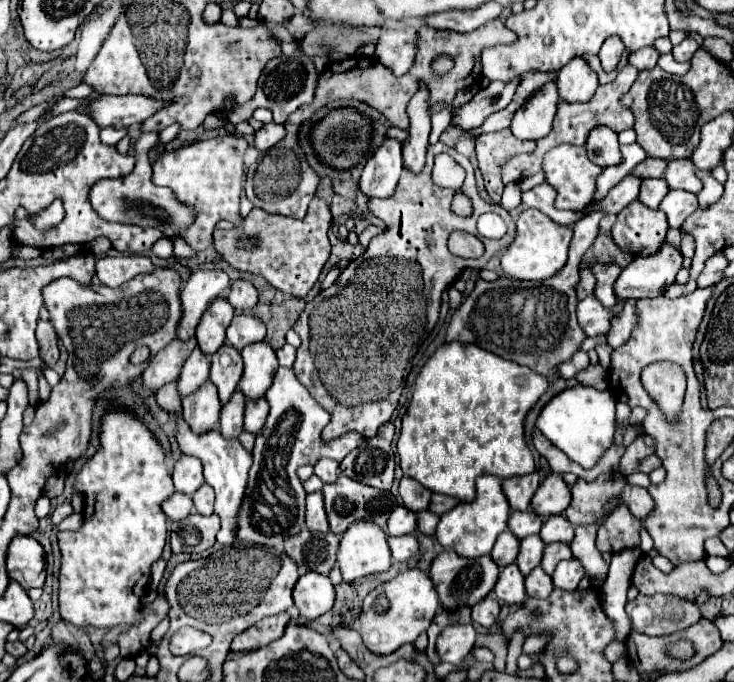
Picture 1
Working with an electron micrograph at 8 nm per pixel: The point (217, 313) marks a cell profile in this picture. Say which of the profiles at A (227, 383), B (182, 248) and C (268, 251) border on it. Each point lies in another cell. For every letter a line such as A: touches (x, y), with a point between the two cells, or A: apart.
A: touches (218, 348)
B: apart
C: apart

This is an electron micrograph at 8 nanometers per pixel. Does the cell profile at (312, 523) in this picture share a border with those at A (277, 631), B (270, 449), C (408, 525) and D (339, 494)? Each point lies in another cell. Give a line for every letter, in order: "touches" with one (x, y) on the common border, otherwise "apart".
A: apart
B: touches (304, 510)
C: apart
D: touches (325, 511)

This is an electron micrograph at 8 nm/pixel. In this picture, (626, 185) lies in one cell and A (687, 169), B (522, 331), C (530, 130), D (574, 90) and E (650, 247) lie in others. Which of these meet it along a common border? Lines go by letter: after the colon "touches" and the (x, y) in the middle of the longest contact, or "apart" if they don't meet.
A: apart
B: touches (595, 210)
C: apart
D: apart
E: touches (625, 206)

